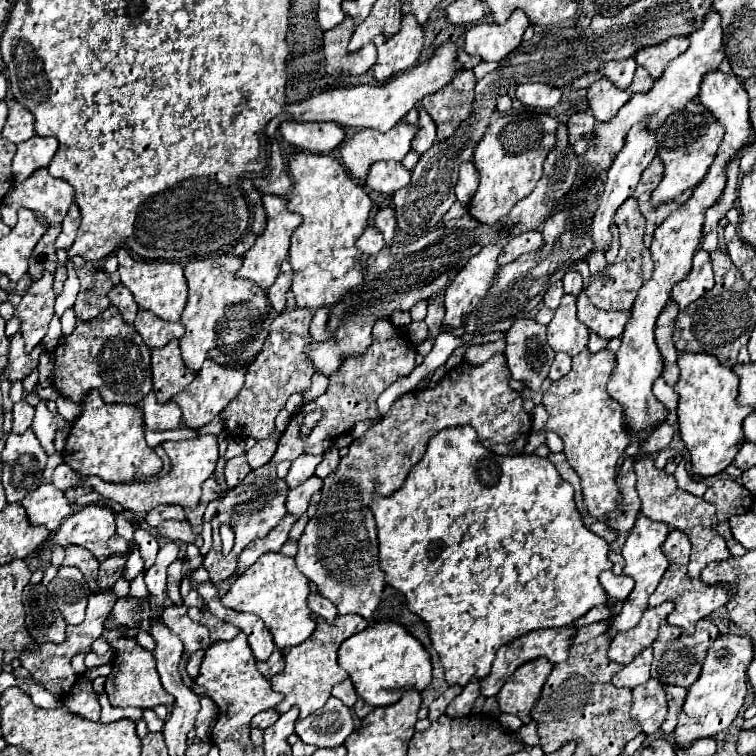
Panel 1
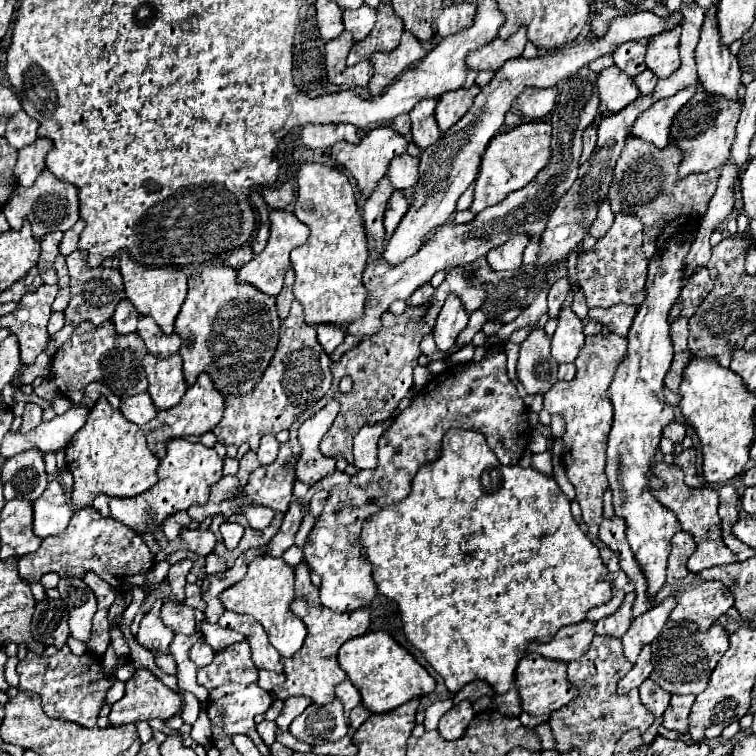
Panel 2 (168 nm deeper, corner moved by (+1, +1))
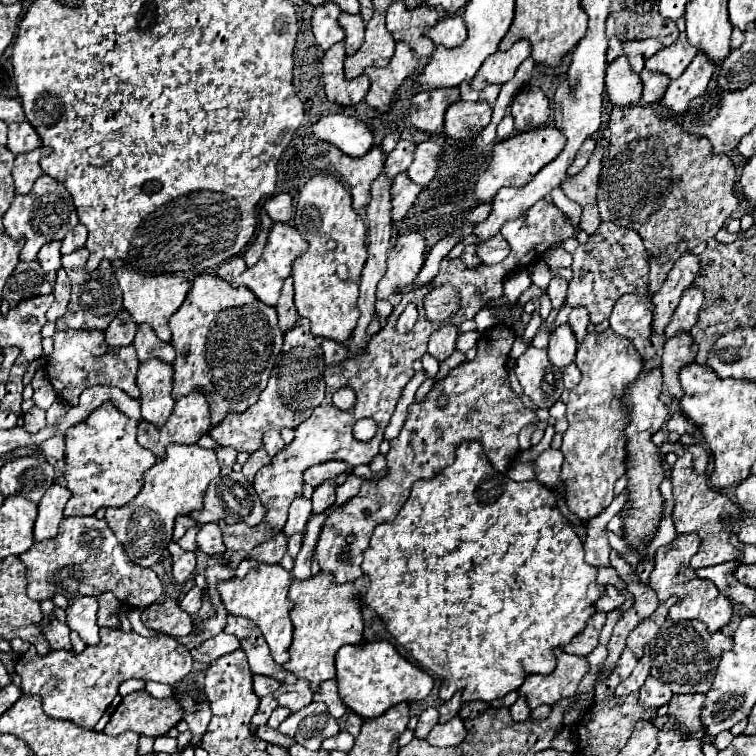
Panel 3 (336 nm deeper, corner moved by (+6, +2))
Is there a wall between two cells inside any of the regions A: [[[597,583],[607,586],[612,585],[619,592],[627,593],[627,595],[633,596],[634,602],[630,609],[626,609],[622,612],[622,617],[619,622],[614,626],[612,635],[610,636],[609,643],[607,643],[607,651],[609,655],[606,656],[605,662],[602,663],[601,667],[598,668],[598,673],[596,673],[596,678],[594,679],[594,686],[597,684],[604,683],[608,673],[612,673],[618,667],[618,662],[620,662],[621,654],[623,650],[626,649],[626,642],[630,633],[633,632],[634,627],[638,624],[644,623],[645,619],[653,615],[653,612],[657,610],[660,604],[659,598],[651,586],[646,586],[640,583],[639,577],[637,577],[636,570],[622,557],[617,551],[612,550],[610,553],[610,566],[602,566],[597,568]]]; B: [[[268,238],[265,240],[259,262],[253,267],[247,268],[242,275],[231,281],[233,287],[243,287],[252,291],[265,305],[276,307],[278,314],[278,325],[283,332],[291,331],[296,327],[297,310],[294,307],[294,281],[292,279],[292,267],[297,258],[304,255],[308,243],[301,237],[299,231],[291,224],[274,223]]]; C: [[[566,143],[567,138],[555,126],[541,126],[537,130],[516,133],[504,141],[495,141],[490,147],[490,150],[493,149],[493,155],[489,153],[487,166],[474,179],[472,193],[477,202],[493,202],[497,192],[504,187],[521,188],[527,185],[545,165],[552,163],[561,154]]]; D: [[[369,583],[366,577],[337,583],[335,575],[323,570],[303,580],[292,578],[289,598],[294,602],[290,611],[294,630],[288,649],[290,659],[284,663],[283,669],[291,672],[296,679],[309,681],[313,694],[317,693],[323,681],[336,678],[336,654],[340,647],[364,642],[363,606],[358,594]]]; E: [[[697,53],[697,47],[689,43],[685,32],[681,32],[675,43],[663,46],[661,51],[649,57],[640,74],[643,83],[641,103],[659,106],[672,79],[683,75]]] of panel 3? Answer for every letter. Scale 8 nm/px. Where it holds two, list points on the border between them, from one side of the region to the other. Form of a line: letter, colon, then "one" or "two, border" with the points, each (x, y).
A: two, border (610, 566), (625, 584), (625, 592)
B: two, border (289, 275), (282, 284), (276, 306)
C: one
D: one
E: two, border (644, 68), (666, 74), (671, 80)

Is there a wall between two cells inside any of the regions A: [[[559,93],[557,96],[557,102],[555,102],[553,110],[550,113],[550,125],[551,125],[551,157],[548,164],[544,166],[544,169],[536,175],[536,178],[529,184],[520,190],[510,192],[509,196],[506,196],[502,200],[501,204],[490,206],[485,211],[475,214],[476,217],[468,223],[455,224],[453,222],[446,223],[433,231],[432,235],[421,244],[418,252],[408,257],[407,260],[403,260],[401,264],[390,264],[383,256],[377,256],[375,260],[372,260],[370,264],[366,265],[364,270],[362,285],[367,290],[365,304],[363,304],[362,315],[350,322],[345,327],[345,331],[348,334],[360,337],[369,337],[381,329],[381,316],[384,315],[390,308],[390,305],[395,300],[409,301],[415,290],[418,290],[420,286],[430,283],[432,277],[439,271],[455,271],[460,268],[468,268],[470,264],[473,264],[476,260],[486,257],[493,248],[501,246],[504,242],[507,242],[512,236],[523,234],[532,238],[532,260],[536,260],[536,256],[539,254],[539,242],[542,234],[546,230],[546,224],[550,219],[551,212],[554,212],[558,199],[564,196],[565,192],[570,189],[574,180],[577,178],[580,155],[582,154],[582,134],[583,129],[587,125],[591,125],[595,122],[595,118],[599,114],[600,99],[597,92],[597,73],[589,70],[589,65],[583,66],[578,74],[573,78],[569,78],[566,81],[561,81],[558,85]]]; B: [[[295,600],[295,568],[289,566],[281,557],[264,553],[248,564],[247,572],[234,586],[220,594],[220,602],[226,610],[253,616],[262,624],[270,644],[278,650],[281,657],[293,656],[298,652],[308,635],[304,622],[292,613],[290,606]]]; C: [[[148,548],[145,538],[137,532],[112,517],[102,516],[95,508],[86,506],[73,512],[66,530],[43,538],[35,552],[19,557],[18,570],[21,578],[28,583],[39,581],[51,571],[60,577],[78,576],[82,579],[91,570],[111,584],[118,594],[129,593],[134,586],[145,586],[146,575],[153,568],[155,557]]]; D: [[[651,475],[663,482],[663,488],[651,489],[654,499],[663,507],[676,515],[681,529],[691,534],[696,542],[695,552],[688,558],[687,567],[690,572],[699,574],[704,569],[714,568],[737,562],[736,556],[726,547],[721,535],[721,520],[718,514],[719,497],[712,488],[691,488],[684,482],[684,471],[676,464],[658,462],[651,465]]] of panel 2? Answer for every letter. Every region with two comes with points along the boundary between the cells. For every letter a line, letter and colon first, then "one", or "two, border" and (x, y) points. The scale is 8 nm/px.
A: one
B: one
C: one
D: one

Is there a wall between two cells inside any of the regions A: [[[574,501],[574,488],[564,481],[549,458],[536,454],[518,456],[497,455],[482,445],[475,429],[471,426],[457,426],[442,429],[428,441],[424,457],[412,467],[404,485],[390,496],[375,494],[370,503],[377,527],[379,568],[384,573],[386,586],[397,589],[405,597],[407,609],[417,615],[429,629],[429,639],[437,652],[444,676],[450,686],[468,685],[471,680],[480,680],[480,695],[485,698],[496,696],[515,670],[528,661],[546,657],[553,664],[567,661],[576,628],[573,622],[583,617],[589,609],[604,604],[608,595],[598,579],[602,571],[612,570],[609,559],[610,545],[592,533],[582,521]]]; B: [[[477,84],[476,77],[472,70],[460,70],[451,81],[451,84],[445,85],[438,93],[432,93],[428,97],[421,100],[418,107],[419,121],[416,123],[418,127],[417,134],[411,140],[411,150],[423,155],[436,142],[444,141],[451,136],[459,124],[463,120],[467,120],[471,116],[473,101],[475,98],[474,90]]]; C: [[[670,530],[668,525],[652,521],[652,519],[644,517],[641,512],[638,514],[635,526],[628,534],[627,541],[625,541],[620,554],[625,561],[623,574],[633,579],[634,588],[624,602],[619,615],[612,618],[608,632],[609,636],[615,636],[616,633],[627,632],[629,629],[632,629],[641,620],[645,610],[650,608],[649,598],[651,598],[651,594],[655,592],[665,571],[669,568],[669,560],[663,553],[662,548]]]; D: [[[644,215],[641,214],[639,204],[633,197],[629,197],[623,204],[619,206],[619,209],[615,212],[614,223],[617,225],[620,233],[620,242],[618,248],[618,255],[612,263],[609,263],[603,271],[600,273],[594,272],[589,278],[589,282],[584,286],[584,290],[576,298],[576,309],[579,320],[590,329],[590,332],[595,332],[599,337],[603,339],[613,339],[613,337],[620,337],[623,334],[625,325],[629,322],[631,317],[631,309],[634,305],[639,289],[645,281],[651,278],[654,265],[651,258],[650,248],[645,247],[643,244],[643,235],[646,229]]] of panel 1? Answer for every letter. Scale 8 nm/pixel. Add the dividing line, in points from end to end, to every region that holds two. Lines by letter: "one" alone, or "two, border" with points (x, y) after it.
A: two, border (571, 626), (538, 628), (501, 646), (494, 655), (487, 675), (480, 680)
B: two, border (420, 106), (425, 109), (434, 123), (438, 141)
C: one
D: two, border (584, 290), (589, 300), (603, 310), (629, 310)

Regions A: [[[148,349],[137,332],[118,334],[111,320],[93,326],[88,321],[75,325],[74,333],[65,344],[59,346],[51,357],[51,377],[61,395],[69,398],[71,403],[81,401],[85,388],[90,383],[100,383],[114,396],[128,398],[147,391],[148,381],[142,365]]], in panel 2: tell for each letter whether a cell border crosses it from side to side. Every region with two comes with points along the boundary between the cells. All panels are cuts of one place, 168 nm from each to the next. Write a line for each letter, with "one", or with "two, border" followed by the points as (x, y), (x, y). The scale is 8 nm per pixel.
A: one

